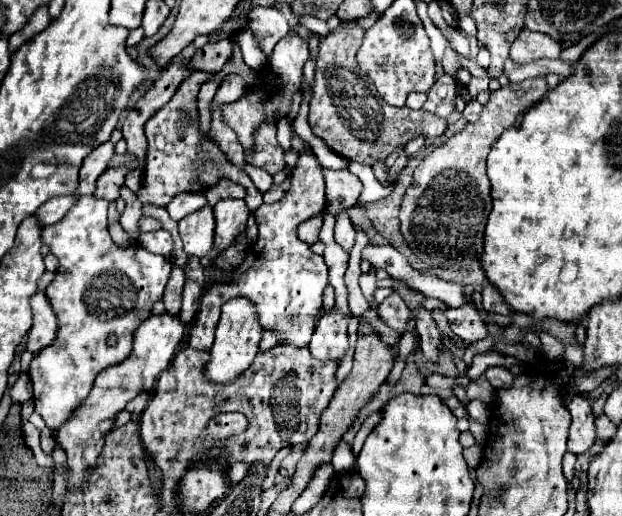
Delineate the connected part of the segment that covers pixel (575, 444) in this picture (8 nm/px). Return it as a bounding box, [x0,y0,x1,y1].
[568,393,596,455]

